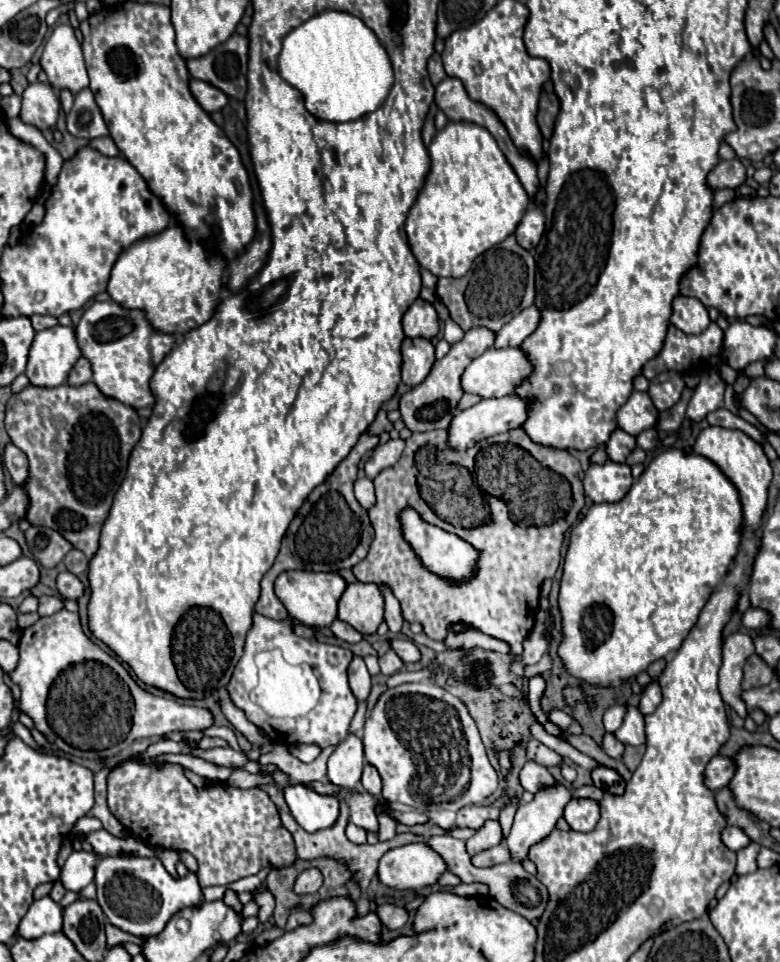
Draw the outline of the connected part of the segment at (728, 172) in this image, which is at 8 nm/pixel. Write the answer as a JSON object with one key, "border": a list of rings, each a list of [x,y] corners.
{"border":[[[732,159],[732,161],[720,161],[712,173],[708,175],[708,185],[712,189],[724,189],[724,187],[738,187],[746,181],[746,169],[740,163],[740,159]]]}

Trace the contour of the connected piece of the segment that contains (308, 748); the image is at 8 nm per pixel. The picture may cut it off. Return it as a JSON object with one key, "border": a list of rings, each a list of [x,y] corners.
{"border":[[[292,745],[292,747],[290,747],[290,753],[292,753],[294,757],[298,757],[300,761],[310,763],[310,761],[314,761],[314,759],[318,757],[320,747],[318,747],[318,745]]]}

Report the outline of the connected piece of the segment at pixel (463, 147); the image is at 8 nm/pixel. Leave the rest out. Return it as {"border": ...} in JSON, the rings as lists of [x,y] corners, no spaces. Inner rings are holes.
{"border":[[[450,121],[442,131],[434,135],[428,153],[432,159],[432,169],[426,177],[424,189],[420,191],[418,199],[408,211],[408,219],[404,225],[408,245],[418,265],[428,269],[432,275],[464,277],[478,255],[482,255],[484,251],[488,251],[490,247],[514,233],[526,207],[530,205],[530,199],[494,137],[480,125]]]}

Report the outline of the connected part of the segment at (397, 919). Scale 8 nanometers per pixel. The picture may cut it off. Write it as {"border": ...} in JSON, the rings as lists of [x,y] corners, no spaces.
{"border":[[[386,902],[376,909],[381,923],[390,930],[401,928],[409,919],[405,908],[395,906],[392,902]]]}

